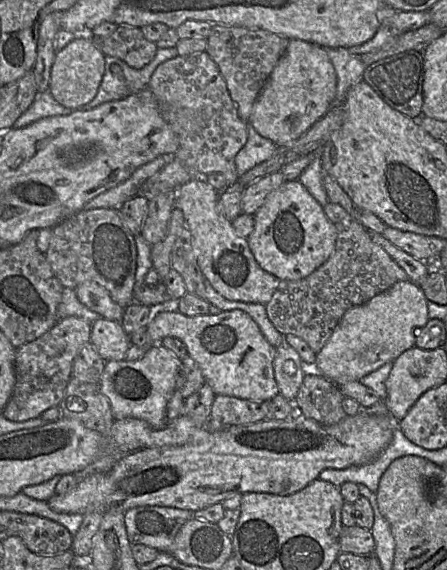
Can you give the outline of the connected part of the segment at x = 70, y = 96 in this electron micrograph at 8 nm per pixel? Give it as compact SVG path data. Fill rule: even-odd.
M77 35L56 53L51 68L49 91L66 108L77 110L96 96L105 71L105 55L94 45L90 35Z

